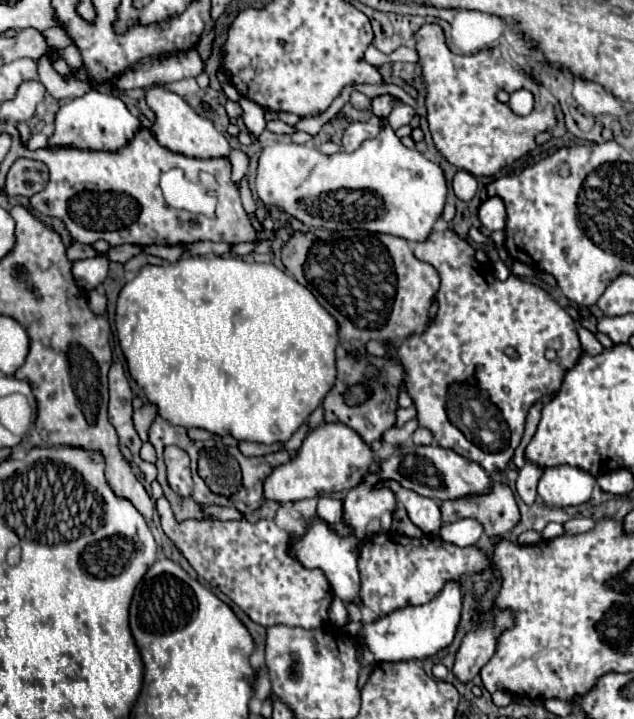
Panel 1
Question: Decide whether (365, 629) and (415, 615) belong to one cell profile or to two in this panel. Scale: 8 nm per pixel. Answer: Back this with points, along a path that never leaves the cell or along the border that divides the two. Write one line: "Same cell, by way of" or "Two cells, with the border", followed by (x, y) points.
Same cell, by way of (390, 646), (422, 629)

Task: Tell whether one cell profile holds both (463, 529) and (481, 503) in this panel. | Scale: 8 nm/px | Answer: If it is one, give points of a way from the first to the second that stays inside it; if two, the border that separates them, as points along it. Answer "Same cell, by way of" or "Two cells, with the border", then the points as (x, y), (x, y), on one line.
Two cells, with the border (443, 525), (453, 524), (458, 520), (471, 518), (480, 522), (480, 524), (484, 527), (485, 534)

